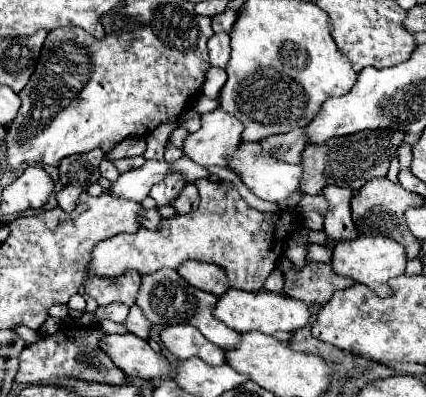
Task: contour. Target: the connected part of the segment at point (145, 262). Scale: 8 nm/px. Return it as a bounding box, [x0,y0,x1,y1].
[87,180,297,292]

